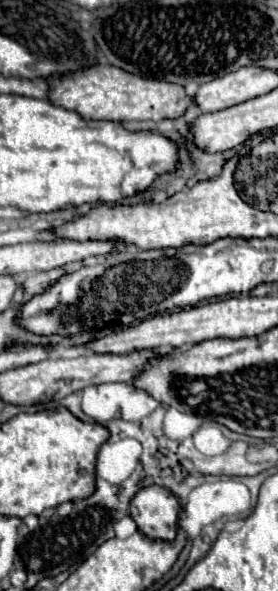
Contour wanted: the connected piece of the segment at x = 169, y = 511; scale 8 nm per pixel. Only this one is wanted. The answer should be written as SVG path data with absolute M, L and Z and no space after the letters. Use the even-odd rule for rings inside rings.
M158 485L144 487L130 501L130 515L148 539L170 541L178 533L182 505L178 497Z

